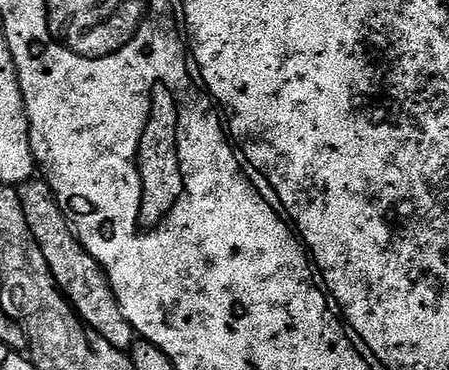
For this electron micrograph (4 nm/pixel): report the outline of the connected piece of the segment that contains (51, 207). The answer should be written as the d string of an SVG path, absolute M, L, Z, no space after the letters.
M30 179L17 189L17 198L27 221L27 227L43 255L49 276L57 284L66 301L73 307L73 312L85 322L92 332L99 334L111 347L122 351L134 344L135 334L131 323L123 315L119 303L113 298L109 281L97 260L86 253L77 240L70 224L66 221L53 192L41 179Z

